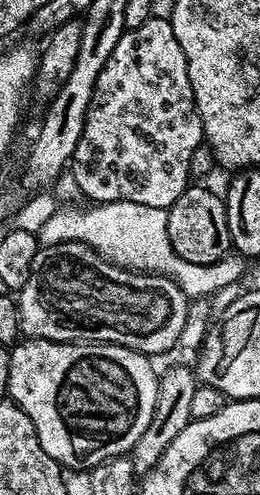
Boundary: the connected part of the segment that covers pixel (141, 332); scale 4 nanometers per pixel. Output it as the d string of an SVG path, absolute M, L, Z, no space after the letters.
M63 242L46 246L36 253L34 268L30 280L18 291L18 305L20 307L20 333L25 339L45 338L51 342L113 342L115 346L125 346L131 350L139 350L142 354L157 356L163 350L168 350L179 343L182 336L183 325L186 324L187 310L190 299L171 277L163 274L145 274L138 270L128 270L125 266L116 266L113 262L103 258L97 250L91 250L90 247L82 245L81 242Z

